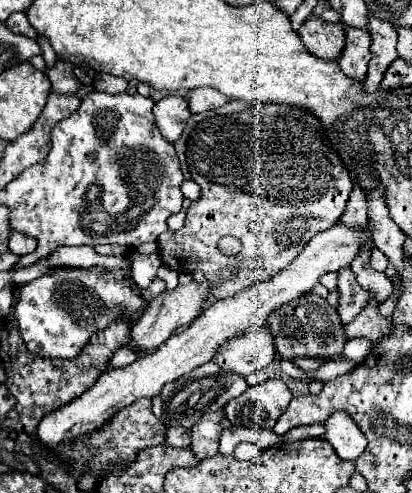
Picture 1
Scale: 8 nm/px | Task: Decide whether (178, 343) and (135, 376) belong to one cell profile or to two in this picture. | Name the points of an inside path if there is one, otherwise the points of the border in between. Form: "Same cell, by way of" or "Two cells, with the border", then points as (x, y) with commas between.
Same cell, by way of (159, 368)

